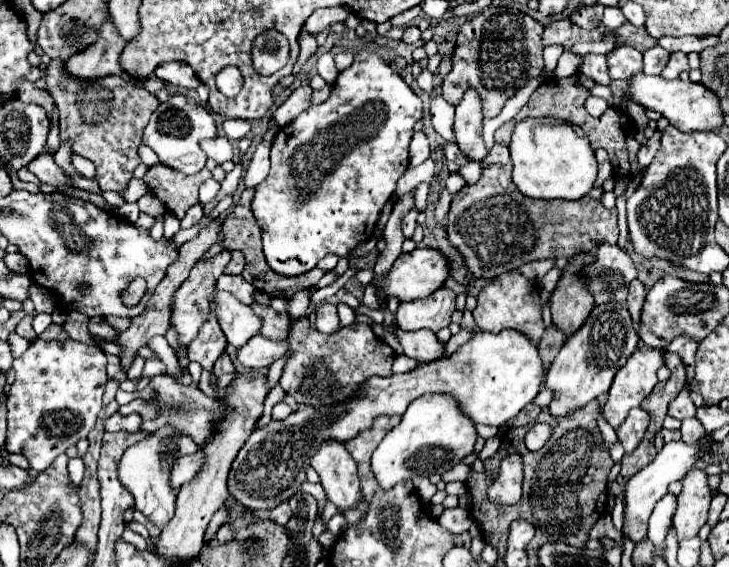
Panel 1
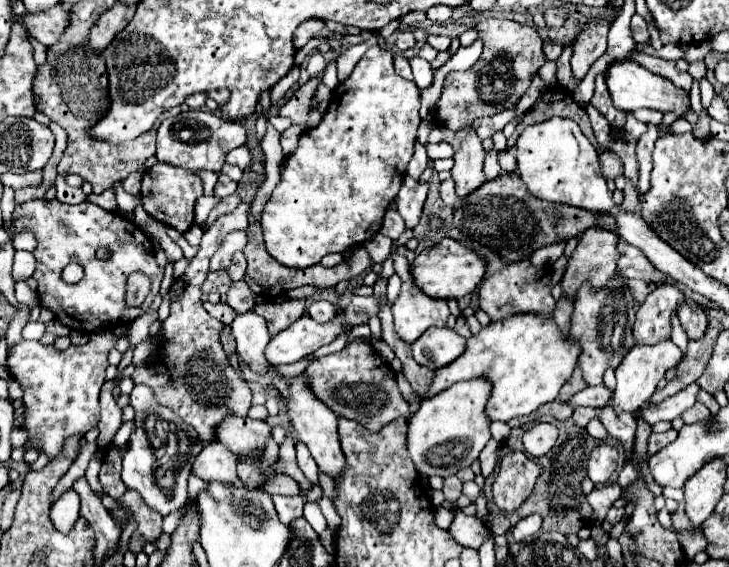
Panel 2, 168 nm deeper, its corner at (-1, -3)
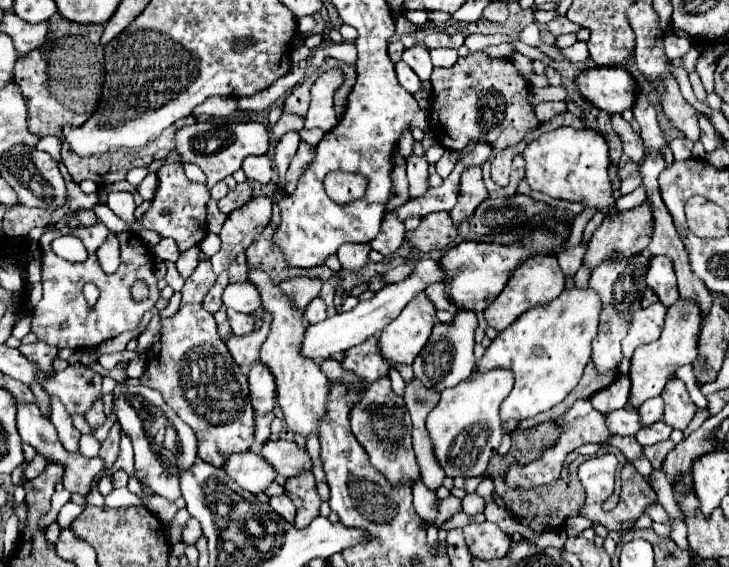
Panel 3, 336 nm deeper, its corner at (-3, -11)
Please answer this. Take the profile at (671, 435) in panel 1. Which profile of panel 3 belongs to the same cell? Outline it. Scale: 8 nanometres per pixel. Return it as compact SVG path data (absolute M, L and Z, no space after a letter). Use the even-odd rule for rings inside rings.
M667 439L667 441L655 443L655 445L651 445L651 447L645 447L643 453L645 453L645 457L649 459L649 463L653 465L653 469L659 469L661 463L663 463L663 459L665 459L665 455L667 455L673 447L675 447L675 443L673 443L671 439Z

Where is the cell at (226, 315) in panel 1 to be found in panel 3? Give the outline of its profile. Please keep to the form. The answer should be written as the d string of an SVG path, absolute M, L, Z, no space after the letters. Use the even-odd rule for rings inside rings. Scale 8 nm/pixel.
M257 361L249 371L249 397L255 413L269 413L275 405L275 381L269 367Z

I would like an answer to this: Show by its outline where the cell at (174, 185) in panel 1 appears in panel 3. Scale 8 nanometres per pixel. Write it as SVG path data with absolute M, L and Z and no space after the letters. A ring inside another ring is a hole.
M171 163L163 165L157 171L159 177L159 187L155 191L155 197L151 201L151 207L143 215L141 223L145 229L157 231L163 237L171 237L177 241L179 251L185 251L193 245L197 245L205 233L207 233L207 223L205 223L205 205L209 201L209 191L205 185L193 183L185 177L183 165L181 163Z

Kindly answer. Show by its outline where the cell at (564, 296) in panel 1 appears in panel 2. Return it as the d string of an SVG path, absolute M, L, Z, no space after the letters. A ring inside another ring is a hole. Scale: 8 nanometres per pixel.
M591 227L579 239L575 253L569 257L567 271L561 279L563 291L575 297L581 283L591 281L595 287L603 287L617 269L617 243L621 237L605 227Z

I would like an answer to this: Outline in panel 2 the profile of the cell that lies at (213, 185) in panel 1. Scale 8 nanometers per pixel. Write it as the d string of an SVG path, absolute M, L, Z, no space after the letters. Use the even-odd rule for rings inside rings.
M197 171L197 175L203 179L205 195L213 195L213 187L215 187L215 183L217 183L217 173L211 173L211 171Z

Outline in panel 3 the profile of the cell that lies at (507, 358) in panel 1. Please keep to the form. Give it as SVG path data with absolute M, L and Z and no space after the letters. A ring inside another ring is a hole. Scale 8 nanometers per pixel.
M591 289L563 291L547 307L537 307L521 315L511 327L503 329L485 355L477 363L475 371L485 373L491 369L509 369L515 373L515 385L509 397L501 403L499 417L503 423L509 419L531 419L549 411L561 403L579 383L585 365L591 359L591 341L597 335L599 323L599 295Z

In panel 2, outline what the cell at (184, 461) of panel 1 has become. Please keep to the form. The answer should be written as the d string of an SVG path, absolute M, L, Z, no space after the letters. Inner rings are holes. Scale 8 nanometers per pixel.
M211 443L203 447L203 451L197 455L193 463L193 473L205 481L215 479L221 483L239 485L241 479L237 477L237 465L239 457L235 453L231 453L227 447L221 447L219 443Z

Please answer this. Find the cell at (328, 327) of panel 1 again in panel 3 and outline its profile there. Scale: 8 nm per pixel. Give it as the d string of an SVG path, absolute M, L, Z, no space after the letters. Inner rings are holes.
M321 297L313 299L311 305L307 305L305 315L307 315L307 321L309 321L309 323L319 323L319 321L327 319L327 307L325 307L325 301L323 301Z

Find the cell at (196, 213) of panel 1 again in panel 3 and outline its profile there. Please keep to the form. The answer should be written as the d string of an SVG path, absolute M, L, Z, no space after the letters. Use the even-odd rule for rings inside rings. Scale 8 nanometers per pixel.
M193 245L191 249L183 251L181 257L177 259L175 267L177 267L177 271L179 271L179 275L181 275L183 279L187 279L187 277L195 271L195 267L197 267L197 255L199 255L199 247Z

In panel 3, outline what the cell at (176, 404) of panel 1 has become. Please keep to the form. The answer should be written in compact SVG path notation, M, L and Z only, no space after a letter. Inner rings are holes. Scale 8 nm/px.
M269 439L261 445L261 457L283 477L297 475L301 469L311 469L311 457L297 443L283 439Z

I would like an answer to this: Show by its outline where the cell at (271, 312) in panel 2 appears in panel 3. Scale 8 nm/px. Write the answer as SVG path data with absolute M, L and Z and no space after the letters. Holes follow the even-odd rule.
M295 277L295 279L287 279L279 285L283 289L283 293L293 301L293 305L303 313L305 307L319 297L321 291L321 283L319 279L309 279L309 277Z

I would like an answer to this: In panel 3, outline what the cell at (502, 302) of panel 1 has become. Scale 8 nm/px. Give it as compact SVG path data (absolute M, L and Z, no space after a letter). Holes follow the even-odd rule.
M531 255L525 263L521 263L509 277L507 285L503 287L503 291L499 293L499 297L483 311L485 313L485 321L495 329L495 331L503 331L505 327L509 327L521 313L537 307L537 305L547 305L551 303L555 297L561 295L565 287L565 277L561 273L561 267L557 265L557 257L555 255Z

